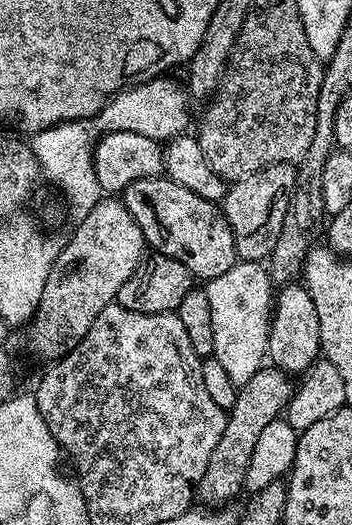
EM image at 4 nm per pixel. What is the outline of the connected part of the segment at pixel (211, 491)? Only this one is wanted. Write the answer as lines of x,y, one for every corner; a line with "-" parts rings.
265,365
258,373
254,373
254,377
250,377
250,381
239,384
234,405
226,412
226,429
222,429
222,437
218,445
214,445
214,453
210,453
206,473
202,473
198,488
199,502
200,499
204,502
201,504
226,505
239,491
245,490
246,465
250,463
250,456
254,453
254,444
258,441
262,429
266,429
270,421
281,418
288,402
292,400
292,379
293,376
289,372

